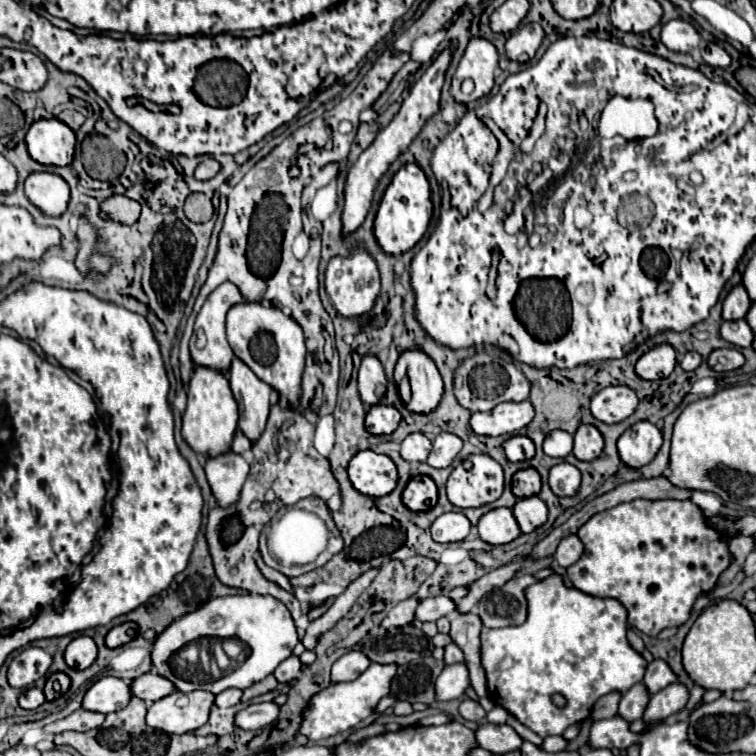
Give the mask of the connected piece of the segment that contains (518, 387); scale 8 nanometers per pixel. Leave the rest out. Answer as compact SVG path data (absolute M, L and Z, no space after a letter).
M480 351L474 357L466 359L456 375L454 375L454 395L458 399L458 403L466 409L474 411L490 411L500 403L520 403L526 401L530 395L530 383L524 377L524 373L510 361L500 359L496 353L488 353L488 351Z

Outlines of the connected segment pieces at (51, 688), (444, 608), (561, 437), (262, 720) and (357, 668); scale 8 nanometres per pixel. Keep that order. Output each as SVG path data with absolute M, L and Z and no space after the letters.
M52 673L52 675L46 679L44 695L46 695L48 701L54 701L54 699L58 699L62 693L66 693L68 687L70 687L68 675L64 675L64 673Z
M438 595L438 597L428 597L428 599L420 601L420 605L416 609L416 619L438 621L440 617L448 617L452 613L458 613L456 603L446 595Z
M560 429L548 433L548 437L544 441L544 453L548 457L560 457L560 459L564 459L566 455L572 453L572 435L564 433Z
M276 703L248 705L236 715L236 725L240 729L262 729L278 721L278 715L280 715L280 705Z
M352 651L346 653L336 661L332 667L332 683L342 683L342 681L354 681L360 673L364 673L372 661L362 653L362 651Z

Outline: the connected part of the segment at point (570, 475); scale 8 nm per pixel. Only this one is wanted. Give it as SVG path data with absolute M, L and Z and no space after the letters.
M560 463L552 467L550 489L558 497L574 497L580 489L580 471L570 463Z

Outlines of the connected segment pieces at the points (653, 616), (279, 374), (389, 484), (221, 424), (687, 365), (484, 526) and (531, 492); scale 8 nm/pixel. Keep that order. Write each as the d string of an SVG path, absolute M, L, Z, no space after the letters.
M634 499L630 503L620 503L588 519L580 527L580 541L584 543L584 553L568 567L568 577L574 587L598 599L612 597L620 601L628 611L628 625L650 637L656 637L666 627L684 625L696 599L716 587L718 577L734 559L728 547L730 537L712 527L702 509L690 499Z
M260 301L238 303L226 315L228 343L238 359L242 359L262 381L272 385L292 409L298 407L300 377L304 371L304 335L300 325L284 315L278 307L264 305Z
M374 451L356 453L348 465L348 477L356 491L372 497L384 497L392 493L398 481L392 459Z
M196 367L188 387L188 405L182 415L182 435L186 443L196 453L208 457L212 457L212 453L224 453L224 449L230 449L234 431L238 427L238 403L232 395L226 373L212 367Z
M690 351L690 353L682 355L682 359L680 359L680 367L684 371L696 371L700 367L700 363L702 363L702 357L696 351Z
M500 507L482 515L476 529L480 539L490 545L506 545L520 535L520 527L516 525L512 511L506 507Z
M524 469L524 471L518 471L514 475L514 481L512 481L512 493L518 497L518 499L526 499L526 497L534 497L540 493L540 475L536 469Z

